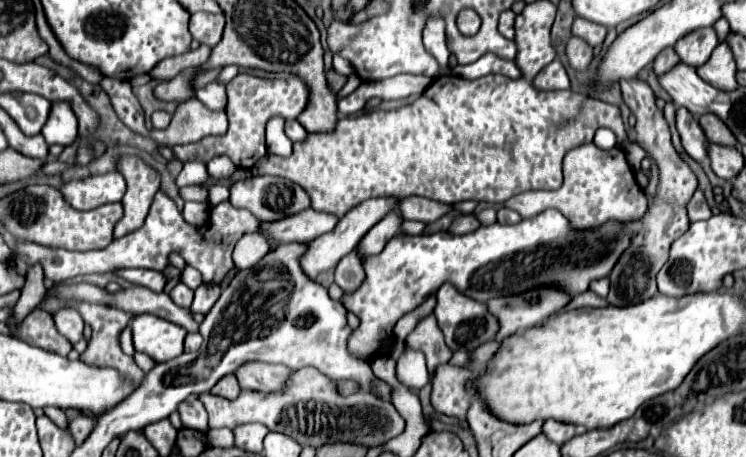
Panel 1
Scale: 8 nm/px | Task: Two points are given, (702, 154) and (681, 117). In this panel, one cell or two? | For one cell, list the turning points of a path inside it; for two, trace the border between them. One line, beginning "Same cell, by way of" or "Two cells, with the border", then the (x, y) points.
Same cell, by way of (681, 120)

